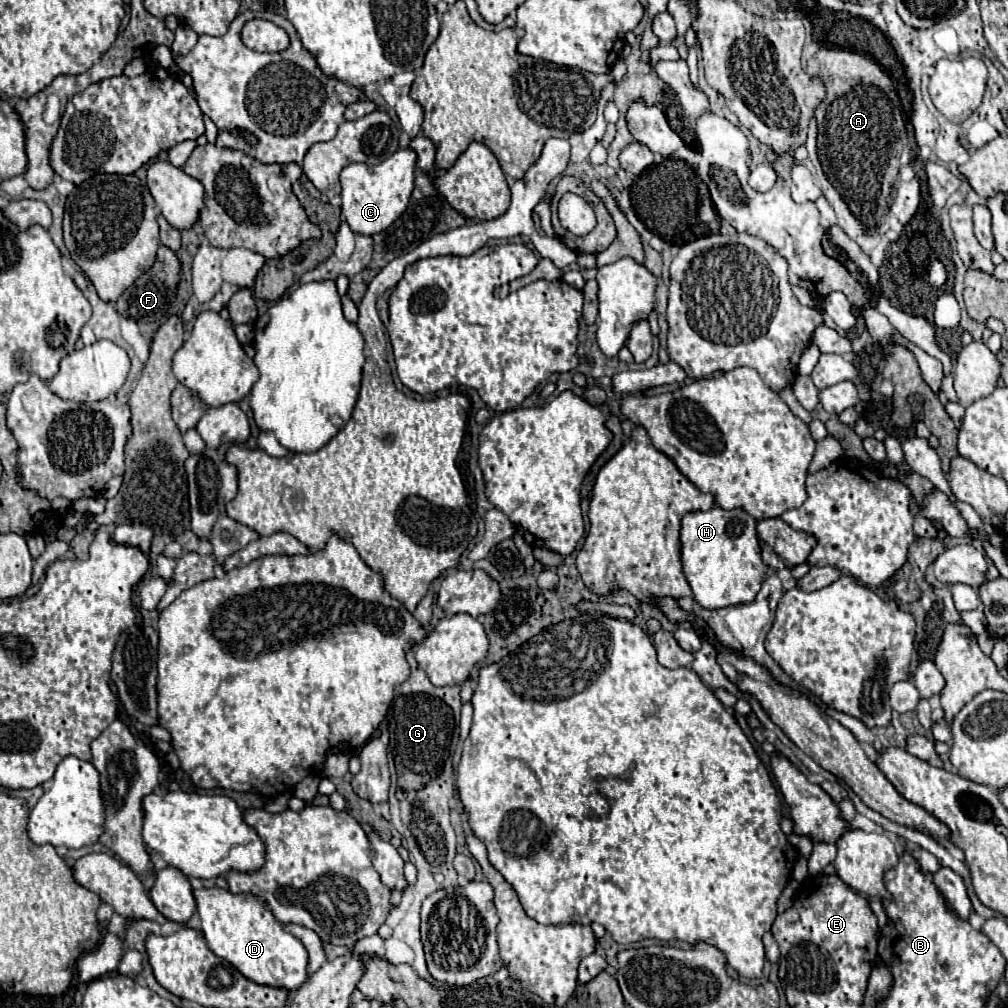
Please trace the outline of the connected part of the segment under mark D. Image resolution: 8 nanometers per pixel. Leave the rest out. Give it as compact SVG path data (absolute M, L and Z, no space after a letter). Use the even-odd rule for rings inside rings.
M214 885L194 889L194 899L210 951L232 963L244 977L262 985L284 987L288 991L298 989L306 981L308 953L304 945L284 931L282 923L274 919L260 897L248 893L234 895Z

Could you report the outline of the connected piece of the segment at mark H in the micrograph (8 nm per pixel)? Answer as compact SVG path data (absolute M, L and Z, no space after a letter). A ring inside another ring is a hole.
M712 507L710 511L684 515L680 527L680 561L694 599L704 609L722 609L754 601L766 573L766 565L760 557L756 519L744 509L726 511Z

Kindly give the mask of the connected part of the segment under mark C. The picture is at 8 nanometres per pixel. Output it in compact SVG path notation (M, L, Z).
M400 149L378 165L350 163L340 173L342 183L342 215L350 229L360 235L376 235L390 227L404 211L414 187L416 153L412 149Z

